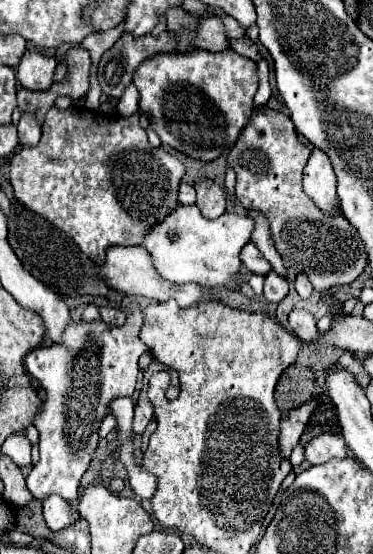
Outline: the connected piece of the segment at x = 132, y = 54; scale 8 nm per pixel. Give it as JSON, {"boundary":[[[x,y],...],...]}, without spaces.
{"boundary":[[[169,31],[161,33],[159,37],[129,37],[129,33],[121,33],[117,43],[103,53],[97,67],[97,79],[103,93],[107,93],[107,97],[119,99],[125,87],[131,83],[141,61],[157,53],[171,53],[173,45],[177,45],[177,41],[173,41],[173,33]]]}

